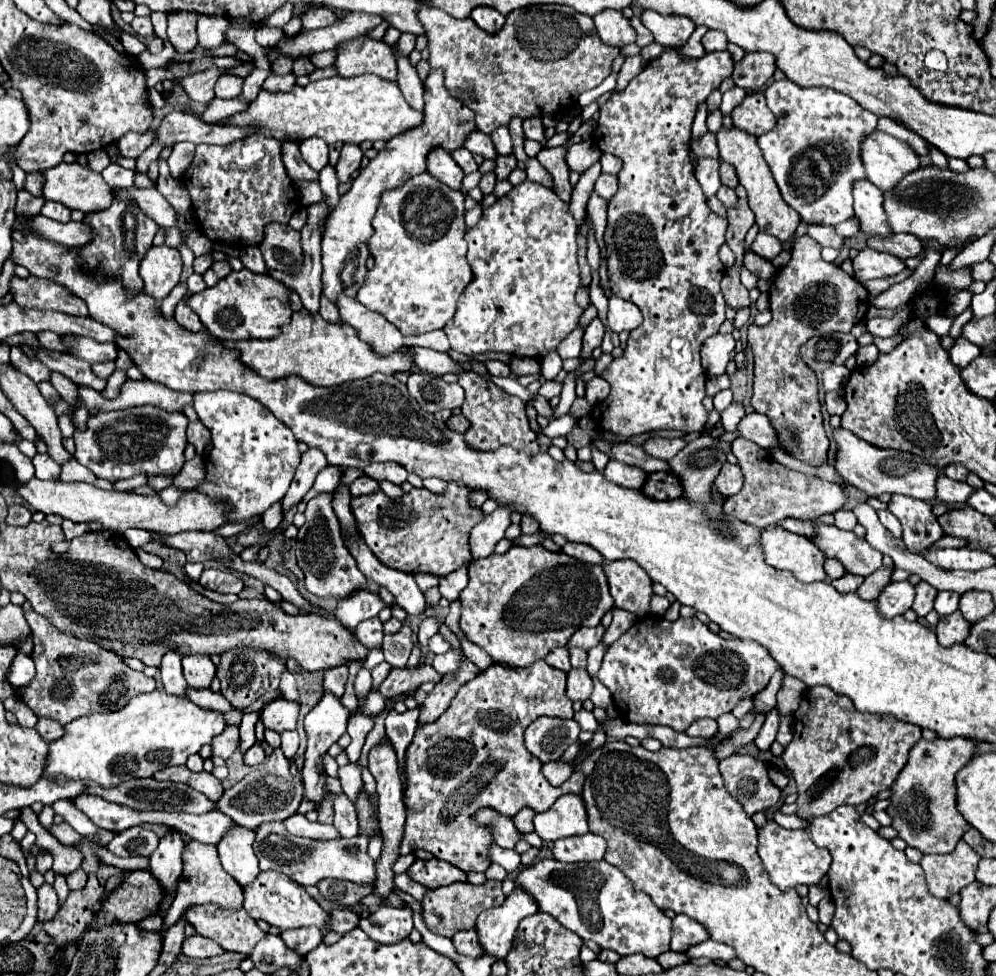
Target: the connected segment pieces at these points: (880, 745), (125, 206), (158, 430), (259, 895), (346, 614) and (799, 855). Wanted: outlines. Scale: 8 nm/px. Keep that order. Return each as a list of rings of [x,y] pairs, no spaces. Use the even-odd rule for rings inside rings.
[[[824,686],[806,688],[800,706],[794,712],[794,738],[782,754],[784,766],[792,770],[798,784],[798,816],[812,820],[816,816],[832,812],[842,804],[862,804],[874,798],[878,792],[888,790],[908,762],[910,748],[920,738],[922,730],[914,724],[896,720],[894,716],[862,714],[846,696],[834,694]]]
[[[112,200],[112,206],[104,212],[96,212],[96,214],[88,214],[84,218],[84,222],[88,222],[92,226],[94,232],[94,240],[90,244],[86,244],[84,248],[78,248],[80,258],[86,268],[88,274],[94,274],[96,278],[104,278],[104,274],[114,274],[114,272],[122,272],[122,284],[124,288],[128,288],[128,294],[136,294],[142,290],[144,282],[138,276],[138,266],[140,260],[144,258],[144,252],[148,252],[148,248],[152,246],[152,238],[158,232],[158,226],[152,218],[148,218],[138,206],[136,202],[128,202],[128,200]],[[122,258],[124,258],[124,266],[122,266]]]
[[[156,406],[128,408],[120,412],[100,412],[90,416],[86,430],[74,430],[74,458],[102,480],[122,480],[136,474],[144,476],[176,476],[186,458],[186,426],[188,418],[182,412],[164,412]]]
[[[260,872],[252,884],[244,886],[244,908],[254,920],[264,920],[270,926],[276,926],[280,930],[300,928],[300,926],[318,926],[326,928],[328,912],[324,912],[316,900],[308,896],[308,892],[300,886],[288,880],[288,876],[280,872]]]
[[[360,590],[354,592],[352,596],[338,600],[338,610],[334,612],[334,616],[348,628],[348,630],[356,630],[356,624],[360,624],[362,620],[368,620],[372,616],[378,616],[378,612],[382,608],[392,608],[394,604],[384,602],[378,594],[368,592],[368,590]]]
[[[768,820],[766,826],[758,828],[758,856],[780,890],[794,888],[798,884],[818,884],[830,868],[830,852],[826,848],[818,848],[808,836],[808,830],[786,830],[774,820]]]

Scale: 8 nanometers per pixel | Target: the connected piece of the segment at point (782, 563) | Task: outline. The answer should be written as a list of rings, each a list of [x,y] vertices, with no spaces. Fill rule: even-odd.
[[[778,526],[762,530],[762,548],[766,562],[776,570],[788,570],[802,582],[826,580],[824,554],[804,536],[786,532]]]

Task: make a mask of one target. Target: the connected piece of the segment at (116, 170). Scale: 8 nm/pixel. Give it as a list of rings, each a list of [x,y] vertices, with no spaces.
[[[110,164],[104,168],[102,178],[112,186],[112,188],[132,188],[134,186],[134,170],[126,170],[118,164]]]

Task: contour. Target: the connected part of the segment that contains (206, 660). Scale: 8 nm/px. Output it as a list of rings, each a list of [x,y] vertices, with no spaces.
[[[182,656],[182,668],[188,686],[196,690],[208,688],[216,674],[216,666],[212,664],[210,656]]]

